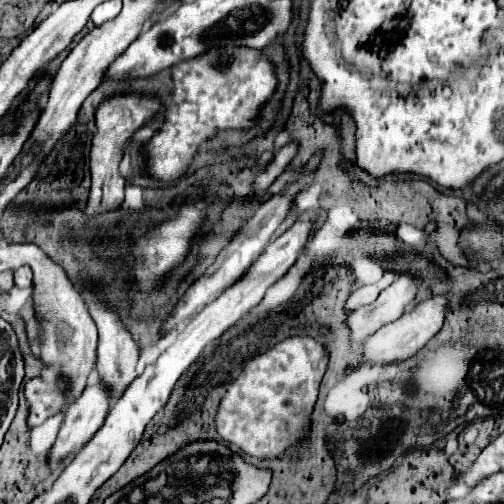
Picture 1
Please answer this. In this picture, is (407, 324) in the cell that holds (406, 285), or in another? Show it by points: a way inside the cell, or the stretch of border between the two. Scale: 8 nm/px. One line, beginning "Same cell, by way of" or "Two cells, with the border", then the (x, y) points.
Two cells, with the border (361, 346), (378, 329), (381, 329), (388, 323), (392, 323), (392, 321), (396, 321), (413, 306)

